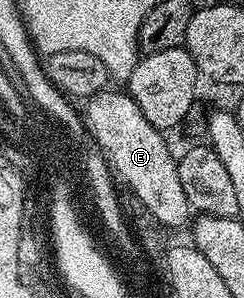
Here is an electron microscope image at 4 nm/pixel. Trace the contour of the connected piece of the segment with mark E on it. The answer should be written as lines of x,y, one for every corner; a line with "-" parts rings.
106,90
90,96
84,105
83,121
94,143
101,149
104,159
109,159
113,172
137,195
137,200
165,228
181,228
190,223
191,209
183,185
179,182
179,170
175,156
169,153
162,129
151,126
143,118
143,110
133,101
128,91

